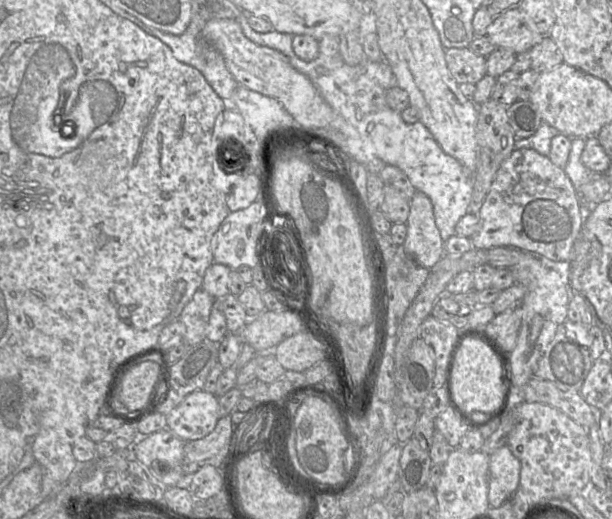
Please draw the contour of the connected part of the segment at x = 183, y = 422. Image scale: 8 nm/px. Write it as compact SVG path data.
M203 389L188 394L167 415L167 428L184 442L210 434L220 419L218 397Z

